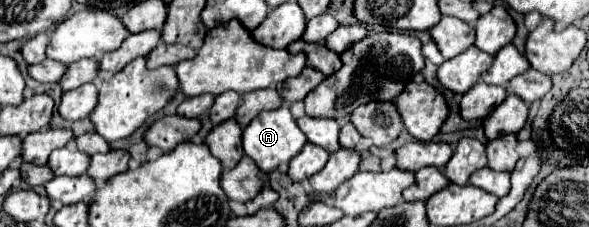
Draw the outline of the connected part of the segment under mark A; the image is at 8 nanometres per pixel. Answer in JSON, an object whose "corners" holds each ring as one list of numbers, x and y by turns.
{"corners":[[281,106,277,110,265,110,259,116,253,118,253,122,243,130,243,152,245,156,249,156,261,172,273,172,279,164,289,162,293,156,297,156,301,152,301,148,305,146,307,138,305,134,299,130,299,126,295,124,295,118,291,116,287,106]]}

